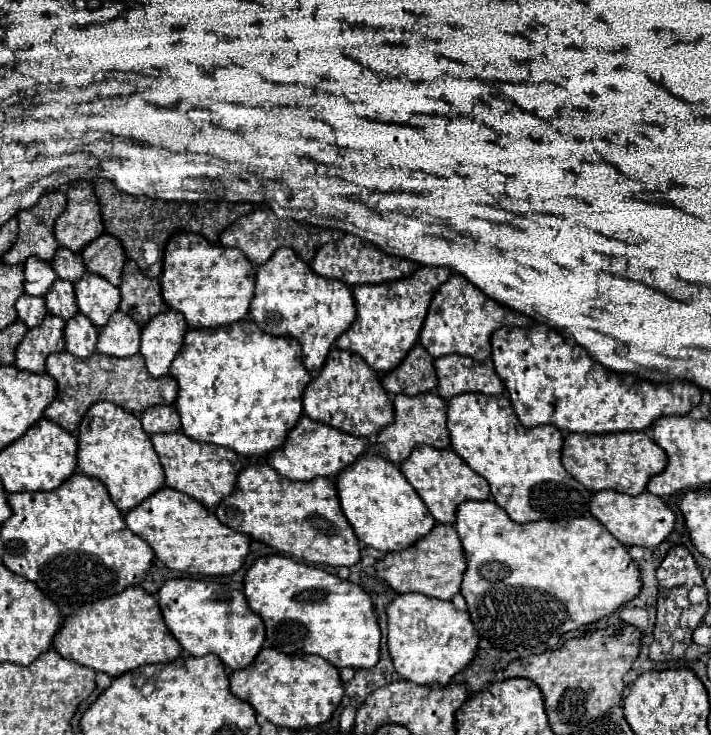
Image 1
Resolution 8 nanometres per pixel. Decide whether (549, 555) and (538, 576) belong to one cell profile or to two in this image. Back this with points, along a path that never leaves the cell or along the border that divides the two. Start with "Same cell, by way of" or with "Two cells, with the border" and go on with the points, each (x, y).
Same cell, by way of (551, 568)

